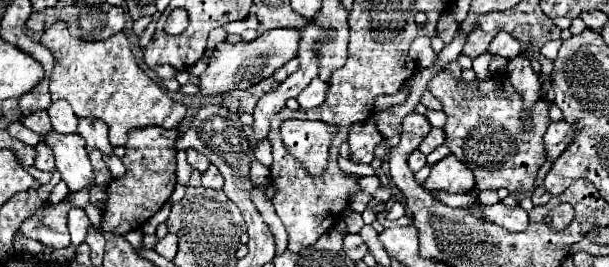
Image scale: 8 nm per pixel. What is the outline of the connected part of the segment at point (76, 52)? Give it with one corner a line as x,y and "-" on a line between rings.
55,21
43,35
45,45
55,59
51,73
51,99
67,101
77,117
99,119
109,127
109,141
113,147
127,143
127,131
139,127
177,127
187,107
167,97
163,87
157,87
135,63
125,33
117,33
107,41
83,41
69,35
63,21

